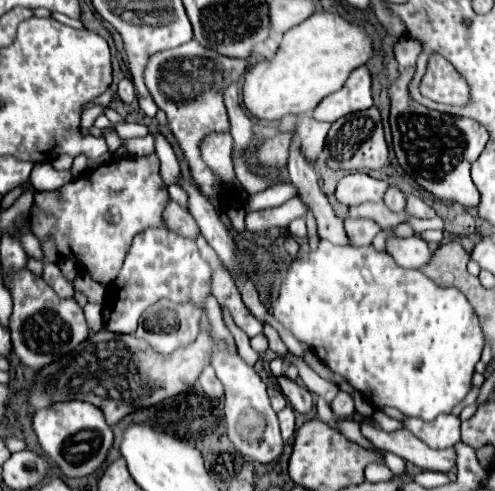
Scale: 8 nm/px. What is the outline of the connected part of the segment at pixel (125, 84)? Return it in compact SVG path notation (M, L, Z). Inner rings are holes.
M122 78L122 80L118 82L118 98L120 98L124 104L132 104L132 102L136 100L136 90L134 90L132 80Z

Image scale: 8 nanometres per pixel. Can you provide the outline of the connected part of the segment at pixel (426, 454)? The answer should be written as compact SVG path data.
M368 422L362 424L362 434L382 450L388 450L422 470L452 470L456 466L456 450L454 448L430 448L426 442L416 438L408 430L384 432L378 426Z

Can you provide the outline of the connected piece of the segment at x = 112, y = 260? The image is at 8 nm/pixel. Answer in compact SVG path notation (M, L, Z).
M158 156L116 158L54 192L36 192L30 210L30 230L40 240L52 238L58 254L74 260L92 280L110 284L118 272L132 238L144 228L164 226L162 210L170 196L158 174Z

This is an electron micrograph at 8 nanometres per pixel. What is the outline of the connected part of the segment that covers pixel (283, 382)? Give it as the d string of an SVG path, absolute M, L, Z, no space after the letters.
M284 376L278 378L278 384L280 384L282 394L286 396L288 404L290 404L298 414L308 414L308 412L314 408L314 398L312 398L312 394L310 394L304 386L300 386L298 382L290 382L290 380L284 378Z

